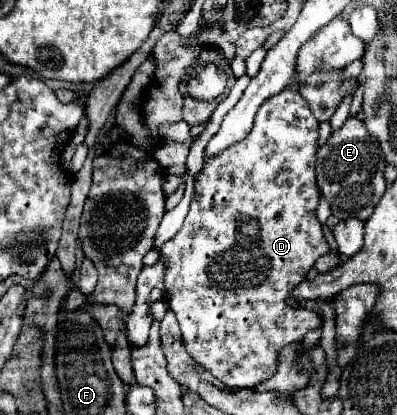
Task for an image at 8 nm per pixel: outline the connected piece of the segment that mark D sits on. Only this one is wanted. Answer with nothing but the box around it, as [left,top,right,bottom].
[162,89,330,389]

